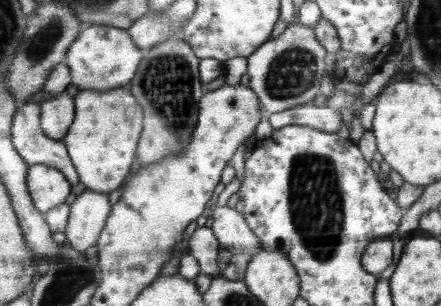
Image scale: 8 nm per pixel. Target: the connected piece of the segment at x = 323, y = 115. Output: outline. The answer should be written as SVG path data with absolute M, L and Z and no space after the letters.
M313 102L276 112L267 117L274 130L289 126L289 124L297 124L327 133L337 133L343 122L339 110L331 110L325 105L316 106Z

